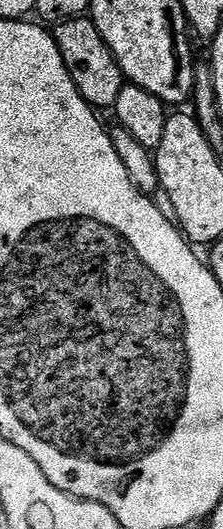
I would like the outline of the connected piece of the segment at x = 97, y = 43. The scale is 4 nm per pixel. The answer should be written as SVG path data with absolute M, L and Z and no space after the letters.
M89 16L70 18L67 22L57 23L52 33L60 48L60 56L72 76L72 84L76 84L82 99L99 111L109 111L116 104L116 96L120 96L124 79L118 61L112 56L108 44L104 44L104 36L100 36L96 24Z

